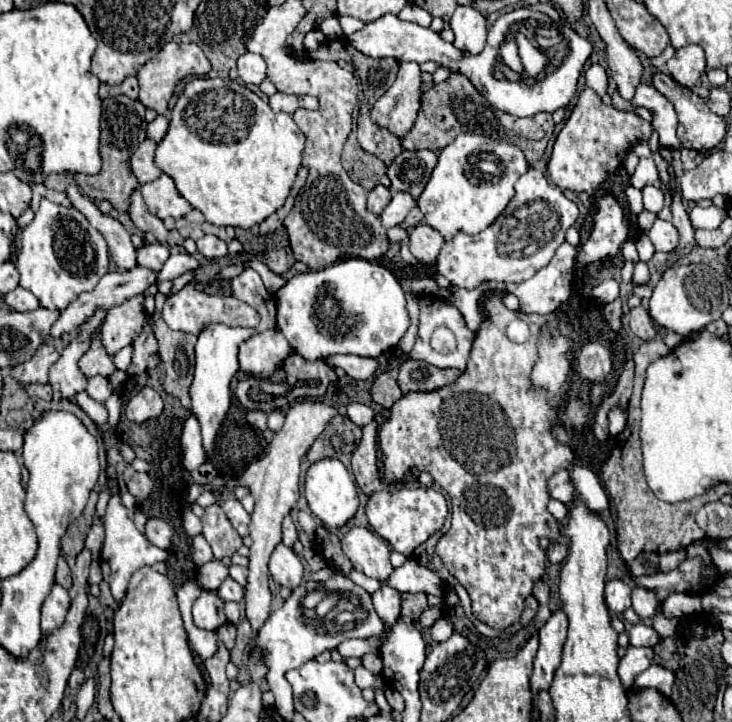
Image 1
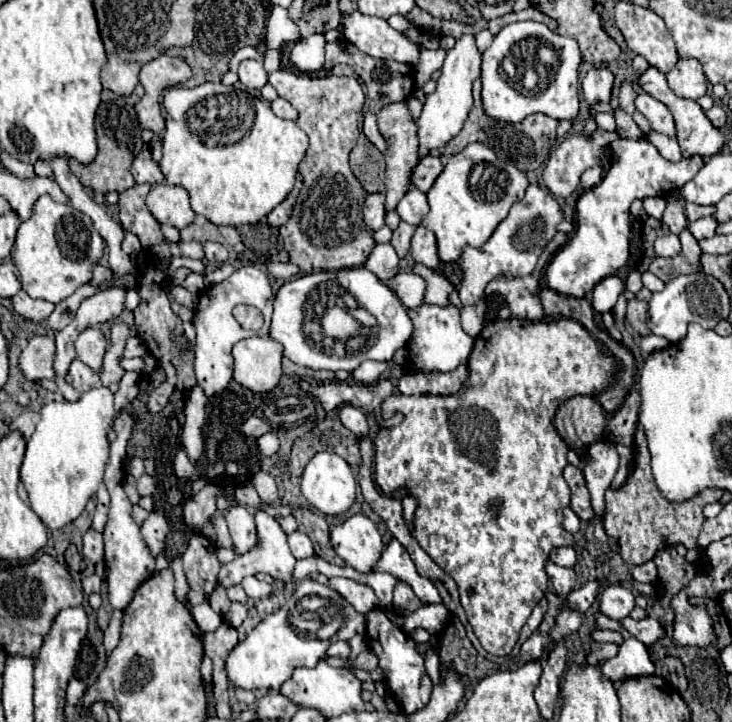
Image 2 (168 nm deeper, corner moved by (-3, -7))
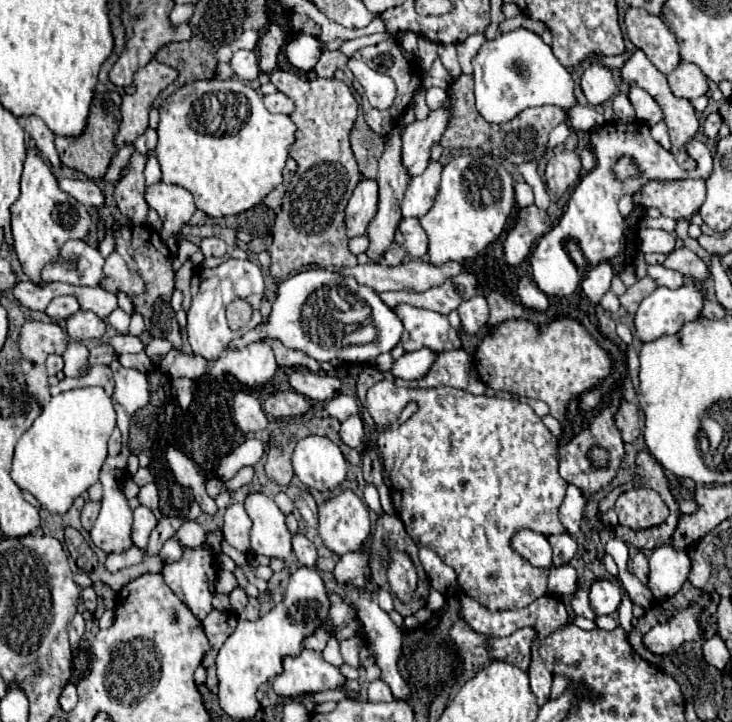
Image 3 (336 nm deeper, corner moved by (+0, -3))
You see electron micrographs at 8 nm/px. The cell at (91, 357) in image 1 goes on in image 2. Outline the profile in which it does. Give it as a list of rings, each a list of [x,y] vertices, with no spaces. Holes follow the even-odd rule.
[[[87,327],[85,331],[79,333],[79,337],[75,341],[77,359],[87,363],[95,373],[99,373],[99,369],[101,369],[105,349],[107,349],[107,339],[105,339],[103,331],[97,327]]]

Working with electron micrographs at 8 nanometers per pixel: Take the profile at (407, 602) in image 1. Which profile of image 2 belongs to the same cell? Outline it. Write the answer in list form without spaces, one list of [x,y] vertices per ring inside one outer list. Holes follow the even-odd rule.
[[[397,581],[395,591],[393,591],[393,607],[395,607],[397,615],[409,615],[423,605],[425,603],[413,593],[413,589],[405,581]]]

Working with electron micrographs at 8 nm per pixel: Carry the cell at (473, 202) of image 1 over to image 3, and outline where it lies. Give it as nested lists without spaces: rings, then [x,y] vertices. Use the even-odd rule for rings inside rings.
[[[458,155],[442,169],[436,201],[420,219],[428,233],[430,263],[464,261],[476,257],[482,249],[494,243],[504,231],[506,219],[514,207],[514,177],[504,169],[500,159],[490,155]]]

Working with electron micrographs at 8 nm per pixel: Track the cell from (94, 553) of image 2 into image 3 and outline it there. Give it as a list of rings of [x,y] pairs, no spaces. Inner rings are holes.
[[[86,501],[84,509],[82,509],[82,527],[90,533],[90,529],[94,527],[94,521],[98,517],[98,511],[100,511],[100,503],[94,503],[94,501]]]

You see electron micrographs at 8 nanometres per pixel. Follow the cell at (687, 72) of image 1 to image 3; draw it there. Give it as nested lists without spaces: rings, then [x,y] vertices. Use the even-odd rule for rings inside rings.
[[[682,61],[668,75],[668,83],[670,83],[670,89],[676,97],[684,97],[684,99],[690,99],[690,101],[708,93],[706,75],[692,63]]]

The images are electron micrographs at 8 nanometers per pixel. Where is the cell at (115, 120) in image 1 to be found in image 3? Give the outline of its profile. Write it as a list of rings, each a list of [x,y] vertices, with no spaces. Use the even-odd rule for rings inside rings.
[[[116,91],[94,95],[86,133],[82,133],[82,137],[78,137],[78,141],[70,141],[68,137],[56,137],[56,149],[66,167],[84,173],[88,179],[102,179],[106,175],[108,165],[112,163],[112,159],[118,151],[118,145],[114,139],[118,135],[118,127],[120,127],[120,119],[122,119],[120,101],[122,101],[122,97]]]

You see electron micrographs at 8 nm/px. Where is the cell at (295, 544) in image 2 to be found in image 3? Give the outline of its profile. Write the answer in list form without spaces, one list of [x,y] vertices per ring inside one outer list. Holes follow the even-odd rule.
[[[296,533],[292,537],[292,547],[294,547],[294,553],[296,553],[296,557],[298,557],[298,561],[302,565],[306,565],[306,567],[314,567],[316,565],[316,547],[302,533]]]

